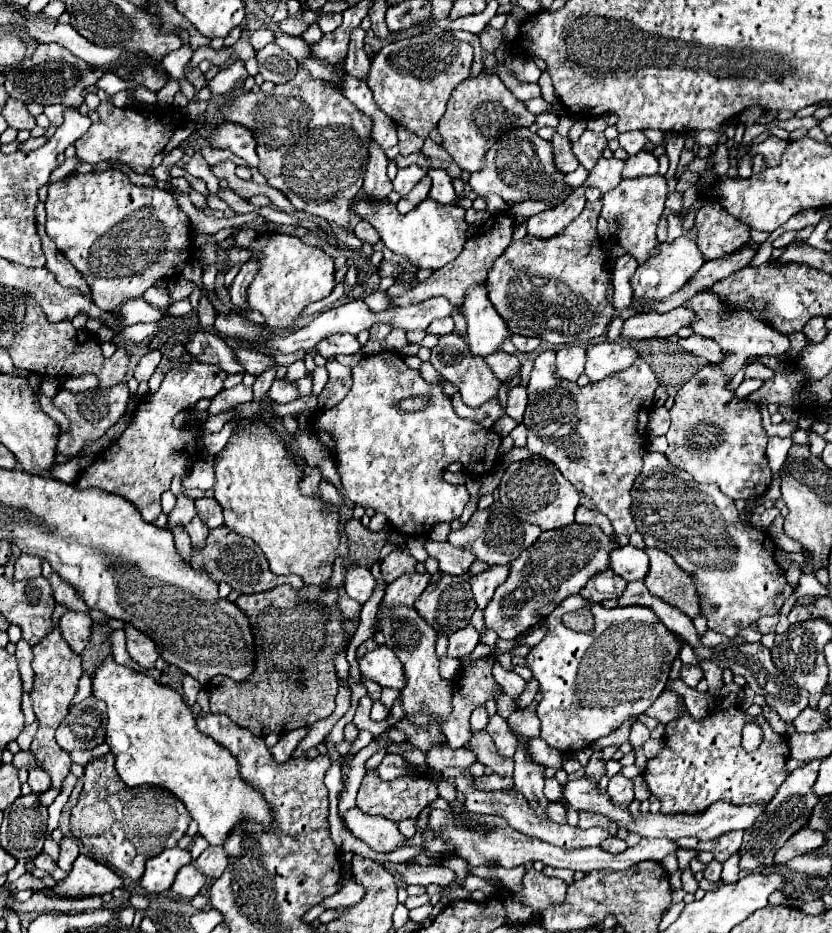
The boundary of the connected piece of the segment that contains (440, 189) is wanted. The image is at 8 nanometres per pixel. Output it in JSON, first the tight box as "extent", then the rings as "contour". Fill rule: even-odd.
{"extent":[428,168,458,204],"contour":[[[436,168],[436,170],[428,170],[430,178],[432,178],[432,188],[430,188],[430,198],[440,202],[440,204],[458,204],[458,196],[452,188],[452,178],[446,174],[446,170]]]}

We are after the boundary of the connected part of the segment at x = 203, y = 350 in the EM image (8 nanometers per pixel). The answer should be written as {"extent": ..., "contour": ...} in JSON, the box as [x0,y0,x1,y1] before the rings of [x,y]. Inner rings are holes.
{"extent":[186,332,242,374],"contour":[[[192,332],[186,338],[186,350],[192,358],[208,364],[218,364],[224,372],[236,374],[242,372],[242,366],[234,360],[234,352],[226,342],[214,332]]]}

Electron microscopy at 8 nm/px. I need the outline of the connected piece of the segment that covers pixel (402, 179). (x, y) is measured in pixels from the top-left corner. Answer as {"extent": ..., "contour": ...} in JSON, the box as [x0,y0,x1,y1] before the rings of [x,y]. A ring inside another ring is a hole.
{"extent":[392,164,426,196],"contour":[[[412,164],[408,168],[402,168],[402,170],[398,170],[398,174],[396,174],[394,182],[392,182],[394,190],[400,196],[406,196],[422,180],[422,176],[426,176],[426,168],[420,168],[416,164]]]}

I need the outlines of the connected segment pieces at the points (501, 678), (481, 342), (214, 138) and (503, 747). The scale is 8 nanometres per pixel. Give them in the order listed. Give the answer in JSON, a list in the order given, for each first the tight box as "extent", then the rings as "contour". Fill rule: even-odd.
[{"extent":[494,664,526,702],"contour":[[[500,664],[494,666],[494,678],[498,680],[498,684],[502,686],[502,690],[516,702],[520,698],[520,694],[526,688],[526,682],[516,674],[516,672],[508,672],[504,670]]]},{"extent":[462,284,510,356],"contour":[[[474,284],[466,290],[462,302],[462,314],[466,318],[466,338],[474,356],[488,356],[496,352],[506,336],[510,336],[506,322],[498,316],[488,300],[486,286]]]},{"extent":[208,122,258,168],"contour":[[[232,122],[222,124],[220,128],[216,128],[208,134],[208,140],[214,148],[228,148],[236,156],[244,158],[250,166],[254,166],[254,168],[258,166],[258,162],[256,162],[256,140],[246,126],[232,124]]]},{"extent":[486,716,516,758],"contour":[[[492,716],[490,722],[488,722],[488,728],[486,732],[492,736],[496,748],[498,748],[498,754],[506,756],[506,758],[512,758],[514,752],[516,752],[516,736],[512,734],[508,722],[500,716]]]}]

